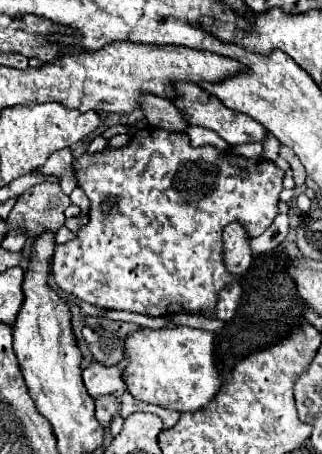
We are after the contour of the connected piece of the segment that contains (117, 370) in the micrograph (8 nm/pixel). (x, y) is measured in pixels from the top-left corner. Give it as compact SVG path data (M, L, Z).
M126 358L118 365L113 366L112 369L106 369L100 363L92 363L86 369L86 391L88 391L88 395L92 399L98 399L102 395L116 393L116 391L124 389L121 373L126 365L128 365L128 359Z

